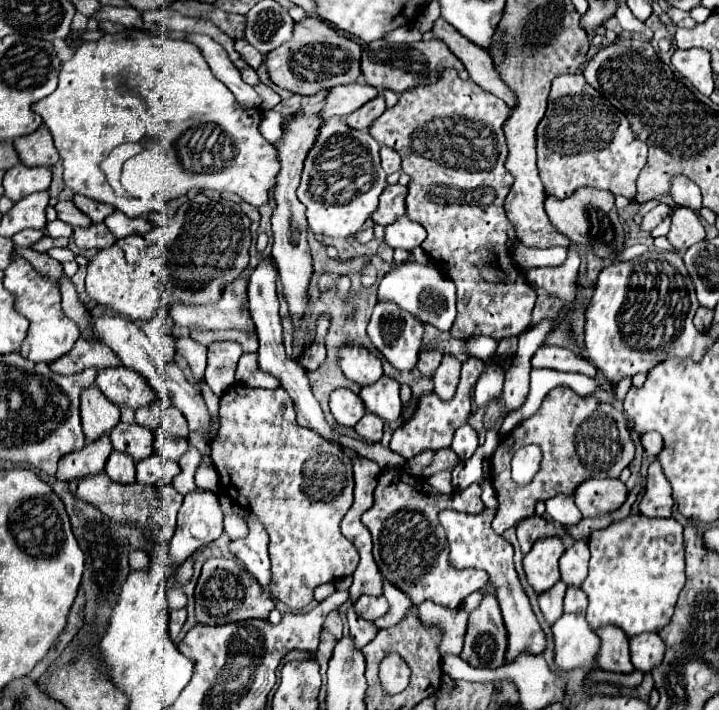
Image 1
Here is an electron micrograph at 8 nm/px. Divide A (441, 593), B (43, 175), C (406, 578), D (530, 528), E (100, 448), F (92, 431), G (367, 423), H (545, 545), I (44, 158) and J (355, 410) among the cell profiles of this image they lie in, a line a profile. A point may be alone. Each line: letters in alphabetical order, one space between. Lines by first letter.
A C
B
D
E
F
G
H
I
J

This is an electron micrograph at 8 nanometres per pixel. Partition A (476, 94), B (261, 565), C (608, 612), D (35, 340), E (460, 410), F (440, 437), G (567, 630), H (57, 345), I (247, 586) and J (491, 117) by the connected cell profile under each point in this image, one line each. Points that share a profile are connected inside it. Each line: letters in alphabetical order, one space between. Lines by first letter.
A J
B
C
D H
E F
G
I

